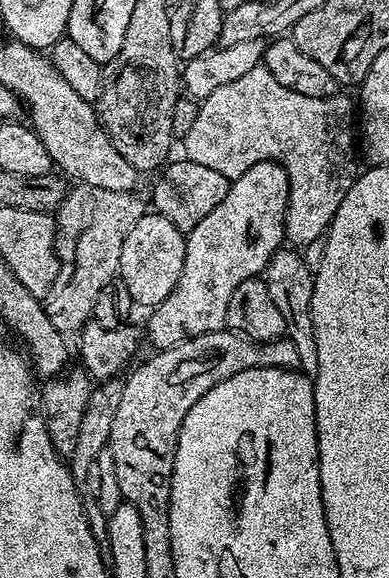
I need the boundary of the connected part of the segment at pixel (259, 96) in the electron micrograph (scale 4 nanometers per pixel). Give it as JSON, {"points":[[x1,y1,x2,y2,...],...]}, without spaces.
{"points":[[265,65,251,69,248,73,244,73,244,77,236,77,236,81,228,81,228,85,220,85,220,89,212,89,212,93,198,103,196,121,193,123,192,129,188,129,186,136,181,139,180,147,186,150,183,151,185,158,196,161,196,165,208,165,208,169,216,169,216,173,224,173,224,177,231,181,248,173,248,169,252,169,252,165,256,165,260,161,271,159,273,163,279,163,284,169,284,173,288,175,288,185,290,186,286,206,286,239,294,242,295,244,291,244,298,249,310,247,314,242,317,244,325,236,330,229,330,222,336,217,336,209,340,209,340,201,344,201,348,189,352,189,355,179,360,174,360,167,354,164,354,155,356,159,356,107,355,104,354,107,350,104,349,97,345,93,332,97,304,97,304,93,292,93,292,89,284,89,284,85,280,85,280,81,276,81,276,77,272,77,272,73,268,73]]}

